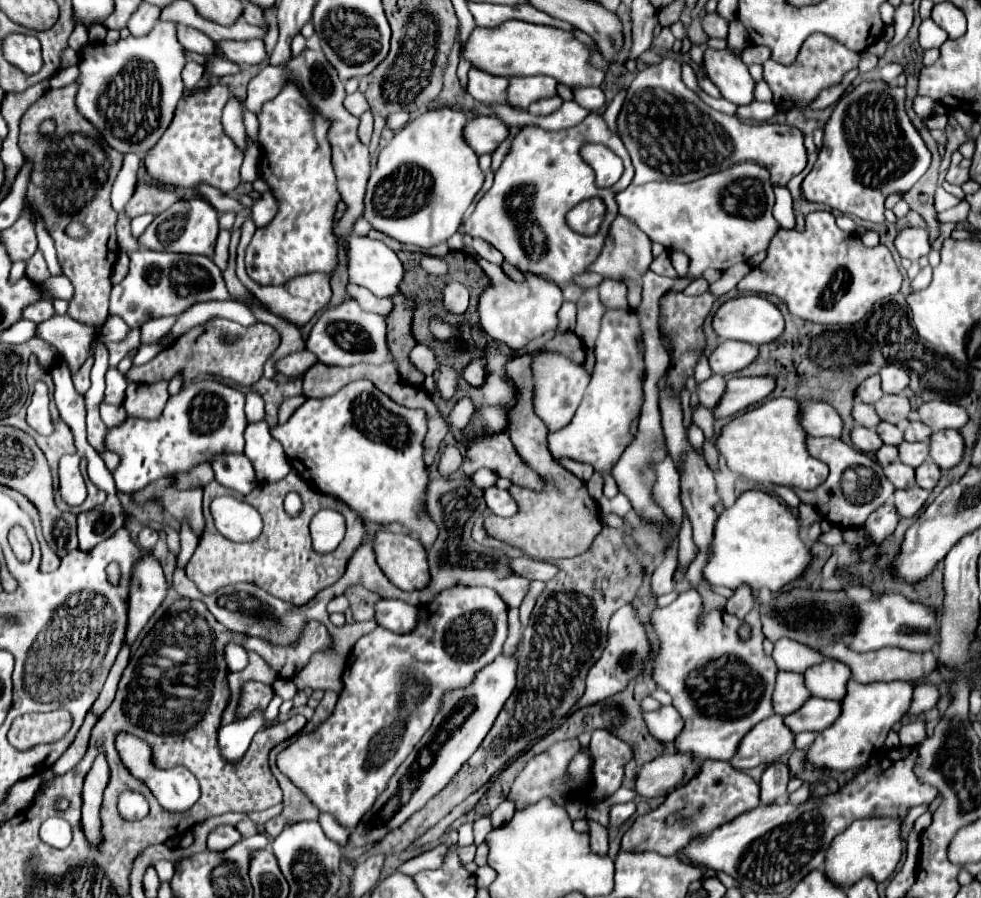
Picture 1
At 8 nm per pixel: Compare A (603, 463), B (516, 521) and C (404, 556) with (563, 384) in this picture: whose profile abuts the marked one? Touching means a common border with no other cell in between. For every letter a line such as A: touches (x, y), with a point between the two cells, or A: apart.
A: touches (576, 409)
B: touches (531, 396)
C: apart

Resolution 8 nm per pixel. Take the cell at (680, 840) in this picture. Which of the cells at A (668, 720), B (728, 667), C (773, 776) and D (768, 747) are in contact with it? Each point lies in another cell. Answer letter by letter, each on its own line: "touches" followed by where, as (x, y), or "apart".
A: apart
B: touches (714, 759)
C: touches (759, 793)
D: touches (736, 768)

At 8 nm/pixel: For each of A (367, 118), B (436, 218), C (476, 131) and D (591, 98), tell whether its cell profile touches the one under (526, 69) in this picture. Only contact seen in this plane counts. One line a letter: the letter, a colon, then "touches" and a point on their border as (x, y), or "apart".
A: apart
B: apart
C: apart
D: touches (585, 86)

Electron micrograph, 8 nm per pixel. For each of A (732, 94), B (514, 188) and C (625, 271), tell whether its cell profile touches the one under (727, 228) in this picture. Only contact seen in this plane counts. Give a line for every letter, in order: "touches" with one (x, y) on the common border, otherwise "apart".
A: apart
B: touches (615, 194)
C: touches (637, 225)

